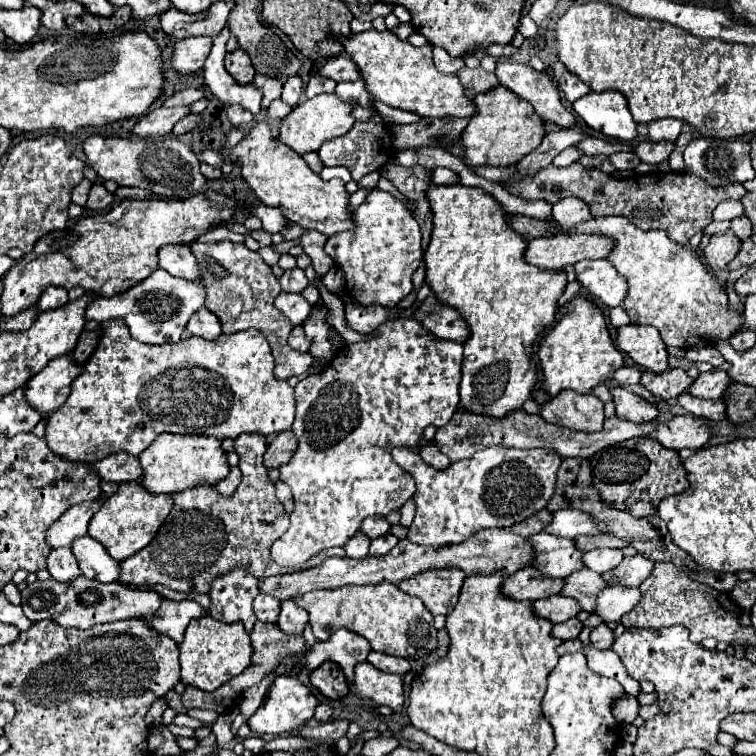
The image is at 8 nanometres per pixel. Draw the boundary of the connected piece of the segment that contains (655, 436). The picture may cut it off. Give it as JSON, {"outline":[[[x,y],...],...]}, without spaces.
{"outline":[[[675,416],[669,424],[657,424],[649,440],[661,442],[665,448],[683,450],[683,448],[703,448],[709,440],[709,426],[703,420],[693,416]]]}

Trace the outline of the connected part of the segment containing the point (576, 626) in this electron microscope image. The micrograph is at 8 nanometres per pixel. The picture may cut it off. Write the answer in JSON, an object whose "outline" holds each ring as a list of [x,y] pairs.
{"outline":[[[571,618],[567,622],[555,624],[553,630],[551,630],[551,636],[553,638],[559,638],[559,640],[571,640],[571,638],[577,638],[579,636],[581,628],[583,628],[583,624],[577,618]]]}

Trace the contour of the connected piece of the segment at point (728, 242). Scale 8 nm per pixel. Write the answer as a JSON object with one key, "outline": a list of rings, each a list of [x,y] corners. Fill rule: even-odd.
{"outline":[[[727,230],[725,234],[715,234],[715,236],[711,236],[707,248],[703,250],[703,262],[707,264],[707,268],[713,274],[717,274],[727,266],[727,262],[731,262],[735,258],[739,248],[741,248],[741,242],[737,236],[733,240],[731,230]]]}

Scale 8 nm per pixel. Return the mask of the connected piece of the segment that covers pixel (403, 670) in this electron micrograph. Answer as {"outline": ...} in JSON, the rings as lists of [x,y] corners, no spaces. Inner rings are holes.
{"outline":[[[375,650],[369,652],[367,662],[371,662],[371,664],[373,664],[375,668],[379,668],[379,670],[391,672],[391,674],[407,674],[407,672],[411,670],[409,660],[405,660],[405,658],[395,658],[395,656],[389,656],[389,654],[383,654],[383,652],[375,652]]]}

